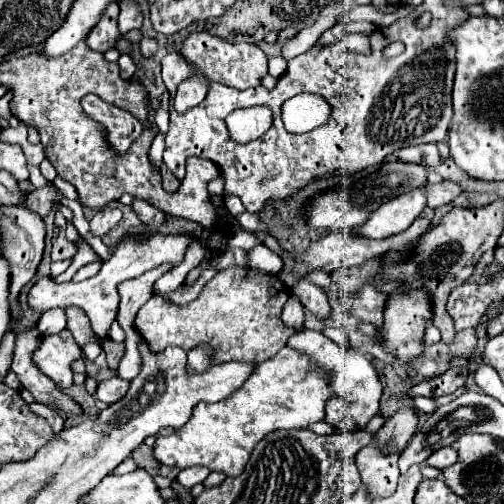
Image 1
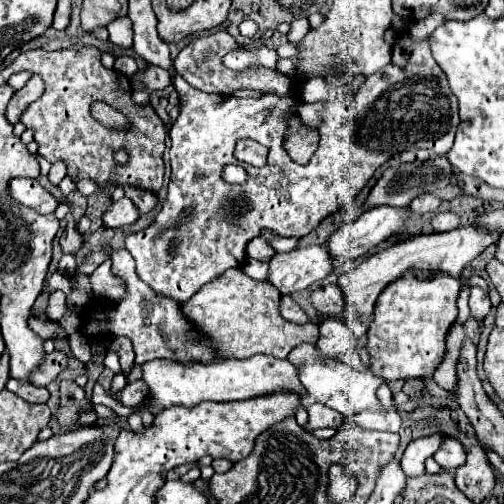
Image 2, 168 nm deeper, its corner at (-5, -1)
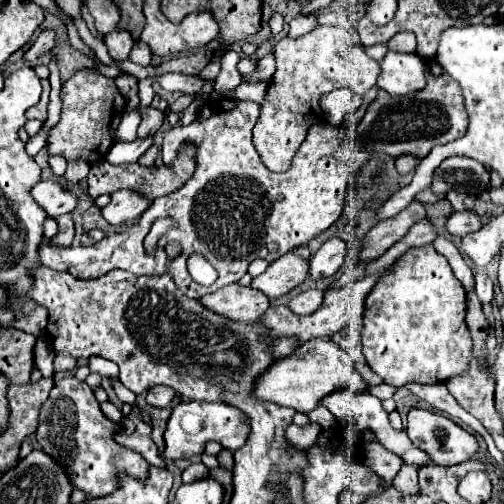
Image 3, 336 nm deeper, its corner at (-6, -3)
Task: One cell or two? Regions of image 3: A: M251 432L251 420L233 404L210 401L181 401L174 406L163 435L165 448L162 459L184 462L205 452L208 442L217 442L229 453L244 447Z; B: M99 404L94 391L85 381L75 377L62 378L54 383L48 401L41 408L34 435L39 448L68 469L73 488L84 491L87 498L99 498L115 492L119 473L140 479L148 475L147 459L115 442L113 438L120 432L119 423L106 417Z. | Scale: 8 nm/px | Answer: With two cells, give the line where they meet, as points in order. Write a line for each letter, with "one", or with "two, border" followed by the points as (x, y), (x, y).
A: one
B: one

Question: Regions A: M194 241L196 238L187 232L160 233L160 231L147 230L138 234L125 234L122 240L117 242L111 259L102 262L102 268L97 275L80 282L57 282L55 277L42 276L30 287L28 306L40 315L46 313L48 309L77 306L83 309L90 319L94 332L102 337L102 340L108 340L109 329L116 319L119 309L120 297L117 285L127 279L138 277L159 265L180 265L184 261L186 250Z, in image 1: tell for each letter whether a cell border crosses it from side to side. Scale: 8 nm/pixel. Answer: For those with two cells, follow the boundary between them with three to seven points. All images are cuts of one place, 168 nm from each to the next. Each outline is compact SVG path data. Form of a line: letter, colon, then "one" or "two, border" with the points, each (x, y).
A: one

